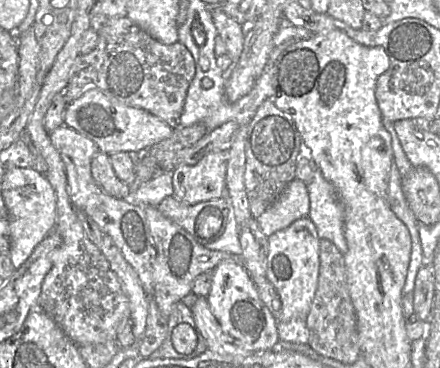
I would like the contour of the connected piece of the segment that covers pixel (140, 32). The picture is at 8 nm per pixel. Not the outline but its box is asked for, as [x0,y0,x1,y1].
[62,16,196,127]

